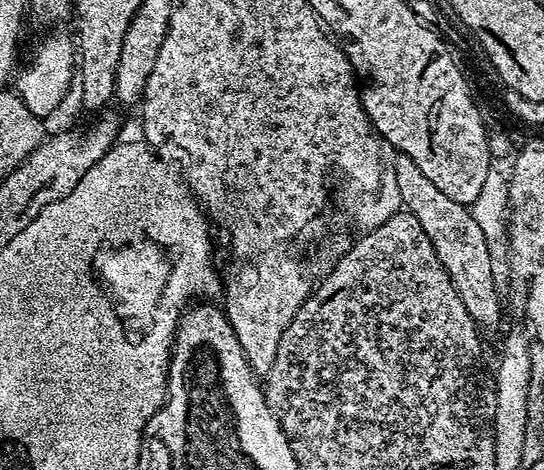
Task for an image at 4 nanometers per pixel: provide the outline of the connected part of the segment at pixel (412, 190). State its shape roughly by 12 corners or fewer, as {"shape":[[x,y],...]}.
{"shape":[[410,156],[390,177],[466,312],[502,318],[486,236]]}

